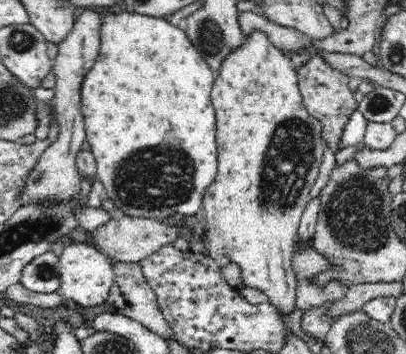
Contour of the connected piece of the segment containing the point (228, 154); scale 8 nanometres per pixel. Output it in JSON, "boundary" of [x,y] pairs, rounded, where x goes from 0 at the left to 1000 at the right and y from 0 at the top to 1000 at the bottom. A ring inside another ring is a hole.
{"boundary":[[[645,88],[613,93],[613,105],[601,105],[599,127],[549,167],[544,195],[534,203],[539,223],[530,229],[525,257],[520,257],[520,285],[525,285],[525,302],[534,314],[534,415],[539,415],[539,444],[534,444],[534,452],[539,455],[539,477],[534,477],[530,511],[515,523],[510,545],[500,554],[498,582],[505,590],[507,658],[512,664],[500,667],[493,686],[498,706],[517,729],[530,734],[554,726],[559,743],[581,743],[594,760],[601,808],[653,825],[653,833],[663,842],[660,853],[675,862],[700,895],[727,879],[729,814],[734,811],[734,794],[729,791],[719,749],[727,675],[732,672],[749,593],[759,579],[761,545],[786,500],[786,475],[796,452],[793,429],[800,427],[803,412],[793,384],[791,345],[766,331],[751,308],[746,271],[736,251],[729,181],[732,172],[714,155],[697,153],[695,141],[672,127],[658,96]]]}

